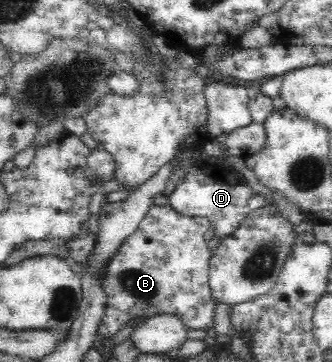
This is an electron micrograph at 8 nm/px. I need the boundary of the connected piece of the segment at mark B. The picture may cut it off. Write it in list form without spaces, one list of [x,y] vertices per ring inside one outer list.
[[[170,203],[149,208],[137,231],[119,246],[119,250],[107,264],[107,276],[103,277],[102,287],[108,307],[98,325],[98,334],[105,338],[113,338],[125,326],[134,324],[136,327],[145,319],[158,314],[179,317],[189,330],[206,331],[213,328],[216,304],[208,283],[209,262],[213,256],[213,251],[207,246],[210,228],[205,218],[179,214]]]

